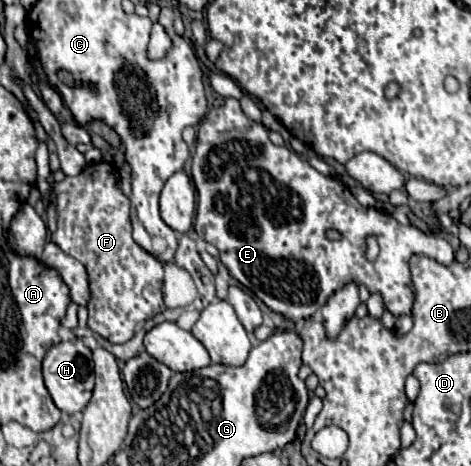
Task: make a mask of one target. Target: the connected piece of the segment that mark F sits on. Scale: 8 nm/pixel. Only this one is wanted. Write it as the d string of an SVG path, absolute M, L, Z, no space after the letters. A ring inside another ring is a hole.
M106 161L90 163L80 175L56 183L54 195L58 229L52 233L52 241L88 271L92 295L88 303L88 327L110 343L130 341L140 323L150 321L166 309L162 299L164 265L132 239L130 199L120 191L114 167ZM78 207L92 207L88 225L84 217L76 215Z

